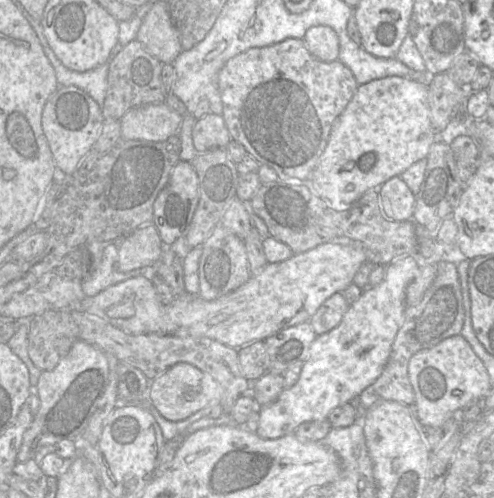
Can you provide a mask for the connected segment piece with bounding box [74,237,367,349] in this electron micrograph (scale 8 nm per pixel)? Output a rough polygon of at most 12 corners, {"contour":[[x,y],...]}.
{"contour":[[339,237],[268,262],[211,301],[144,275],[79,310],[128,335],[231,348],[309,321],[366,253]]}

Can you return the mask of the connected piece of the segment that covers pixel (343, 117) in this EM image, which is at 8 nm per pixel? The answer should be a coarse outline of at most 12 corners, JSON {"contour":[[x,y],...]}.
{"contour":[[358,85],[308,177],[337,211],[425,158],[428,86]]}

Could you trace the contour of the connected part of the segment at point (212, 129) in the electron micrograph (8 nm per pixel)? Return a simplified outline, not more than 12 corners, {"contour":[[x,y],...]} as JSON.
{"contour":[[222,115],[196,121],[198,153],[226,148],[232,141]]}

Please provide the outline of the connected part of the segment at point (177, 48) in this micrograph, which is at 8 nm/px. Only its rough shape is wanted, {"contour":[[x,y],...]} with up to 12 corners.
{"contour":[[167,1],[145,15],[136,40],[163,64],[183,51]]}

